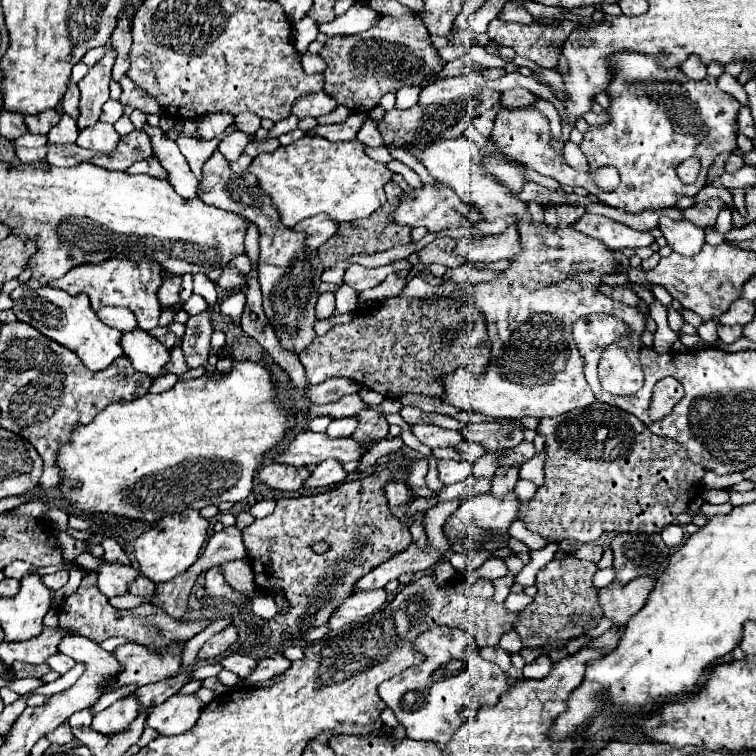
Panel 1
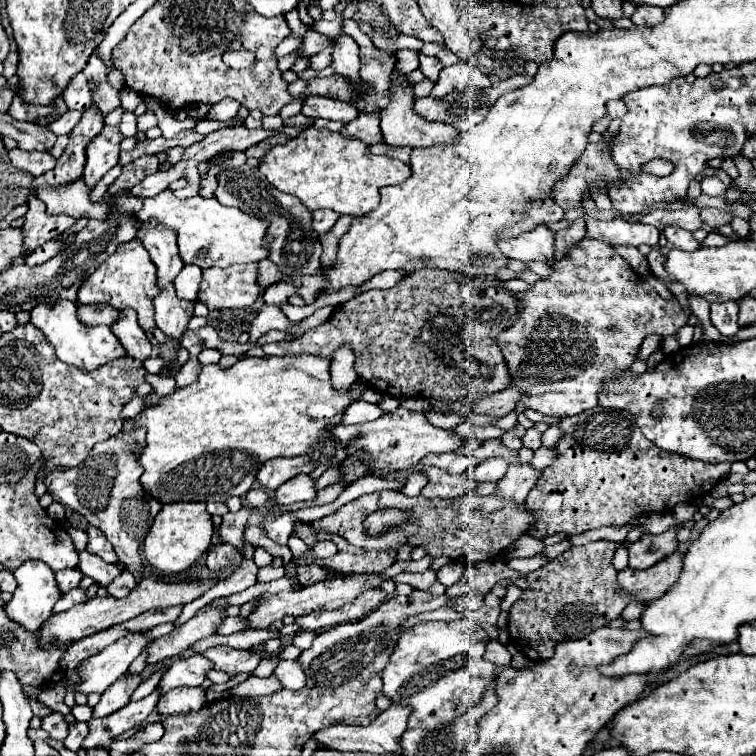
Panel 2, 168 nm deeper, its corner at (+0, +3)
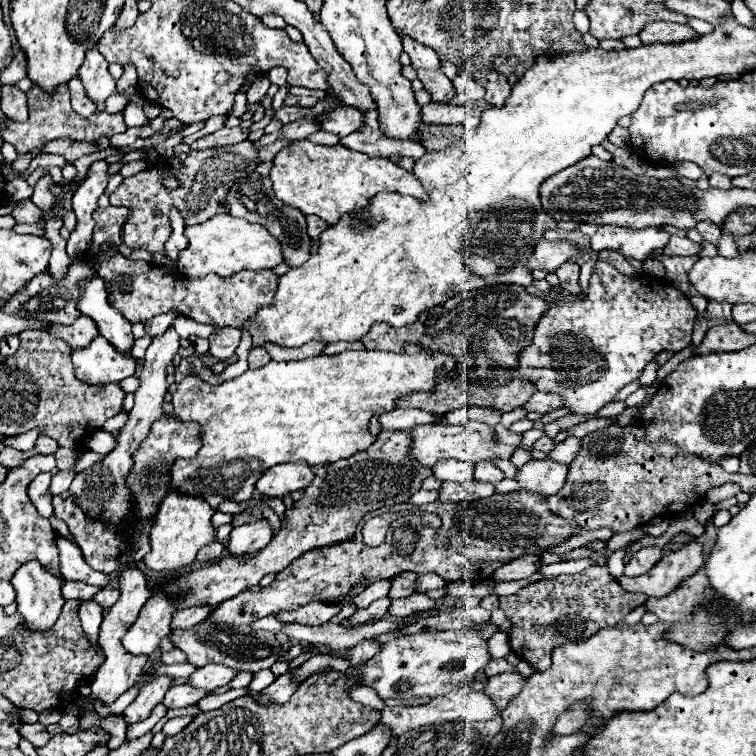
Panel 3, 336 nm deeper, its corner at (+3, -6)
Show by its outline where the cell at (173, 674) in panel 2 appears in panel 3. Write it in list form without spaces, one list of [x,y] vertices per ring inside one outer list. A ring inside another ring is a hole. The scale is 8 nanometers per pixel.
[[[204,665],[198,667],[192,675],[190,675],[190,683],[194,687],[202,687],[206,691],[214,691],[222,685],[228,685],[238,671],[232,671],[230,667],[224,665]]]

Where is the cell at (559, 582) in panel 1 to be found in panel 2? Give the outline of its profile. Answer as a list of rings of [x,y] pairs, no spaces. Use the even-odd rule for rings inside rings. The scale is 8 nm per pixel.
[[[609,540],[573,546],[527,574],[529,588],[511,606],[507,624],[511,642],[521,654],[527,654],[535,662],[547,660],[553,656],[557,642],[585,638],[593,630],[619,618],[631,598],[617,586],[617,570],[611,564],[615,550],[617,544]]]

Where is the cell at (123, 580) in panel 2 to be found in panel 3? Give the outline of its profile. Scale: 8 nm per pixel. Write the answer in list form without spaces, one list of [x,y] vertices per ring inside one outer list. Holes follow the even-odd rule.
[[[104,587],[100,589],[96,595],[94,595],[94,601],[104,607],[104,609],[110,609],[116,601],[118,601],[118,595],[120,595],[120,589],[116,587]]]

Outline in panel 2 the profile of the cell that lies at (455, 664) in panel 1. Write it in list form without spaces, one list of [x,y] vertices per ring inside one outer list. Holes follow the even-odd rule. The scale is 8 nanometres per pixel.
[[[471,620],[453,622],[421,622],[401,632],[401,638],[385,666],[383,694],[391,702],[411,706],[409,728],[435,730],[447,726],[465,714],[471,706],[479,704],[487,688],[495,682],[495,664],[483,658],[489,636]]]

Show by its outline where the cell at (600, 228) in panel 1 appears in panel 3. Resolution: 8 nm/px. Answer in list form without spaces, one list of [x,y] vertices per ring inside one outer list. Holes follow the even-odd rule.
[[[604,225],[590,239],[592,251],[612,249],[620,251],[624,257],[634,257],[644,261],[656,249],[662,249],[668,243],[670,235],[662,227],[646,227],[646,229],[624,229]]]

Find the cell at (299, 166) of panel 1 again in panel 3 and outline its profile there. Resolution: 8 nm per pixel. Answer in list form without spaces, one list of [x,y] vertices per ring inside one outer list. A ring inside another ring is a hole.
[[[310,141],[290,143],[274,157],[270,179],[278,199],[300,209],[304,215],[318,215],[328,225],[336,225],[346,213],[354,213],[354,227],[378,223],[380,219],[362,219],[362,213],[376,193],[400,193],[412,195],[418,201],[428,201],[428,195],[414,173],[404,171],[386,157],[372,159],[358,151],[346,149],[344,145],[324,147]]]

